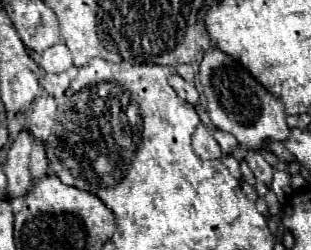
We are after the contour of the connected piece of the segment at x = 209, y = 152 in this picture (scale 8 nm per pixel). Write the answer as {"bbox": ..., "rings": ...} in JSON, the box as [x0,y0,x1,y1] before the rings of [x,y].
{"bbox":[192,124,222,160],"rings":[[[202,124],[196,128],[196,132],[192,136],[192,146],[194,146],[194,152],[202,160],[220,160],[222,158],[222,150],[216,144],[212,132],[208,128],[204,128]]]}

